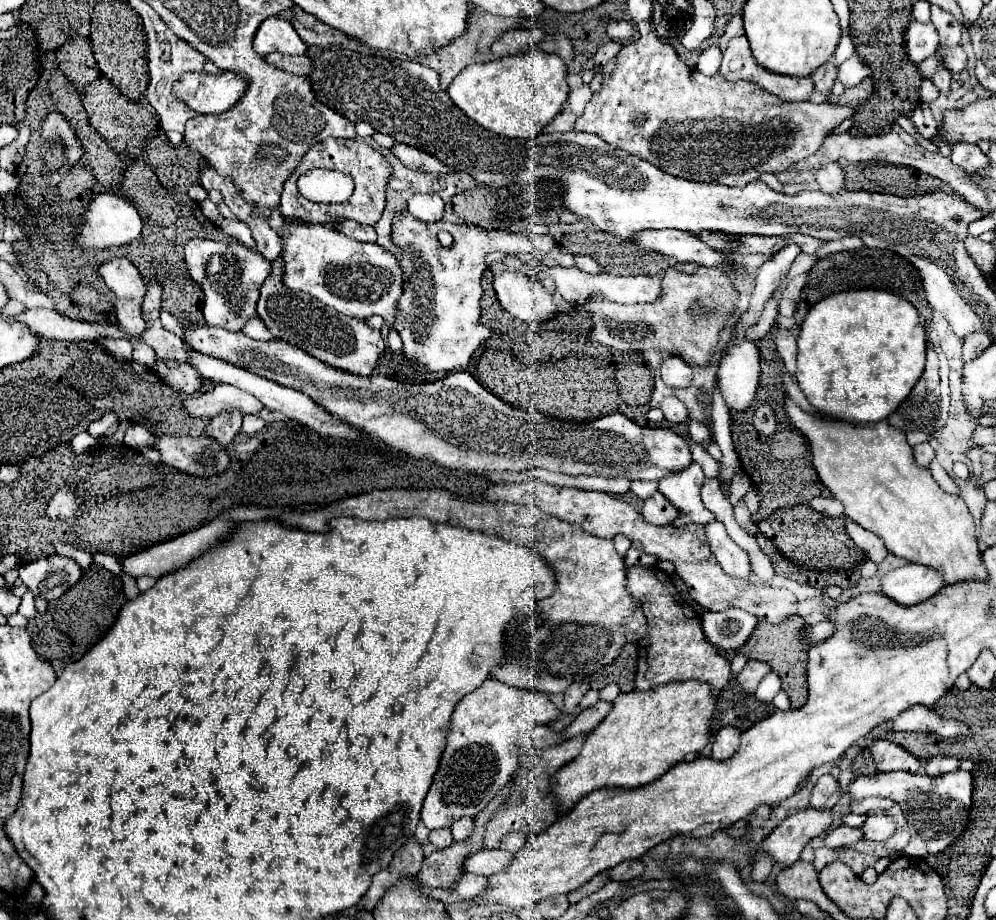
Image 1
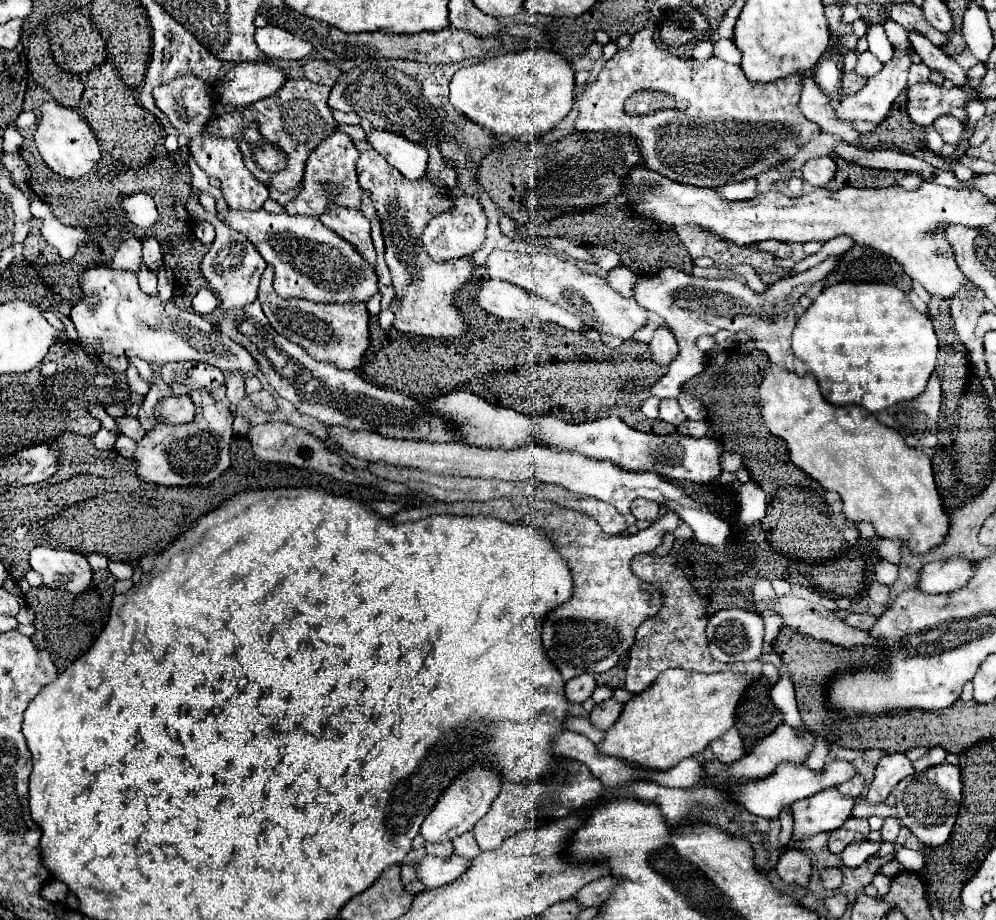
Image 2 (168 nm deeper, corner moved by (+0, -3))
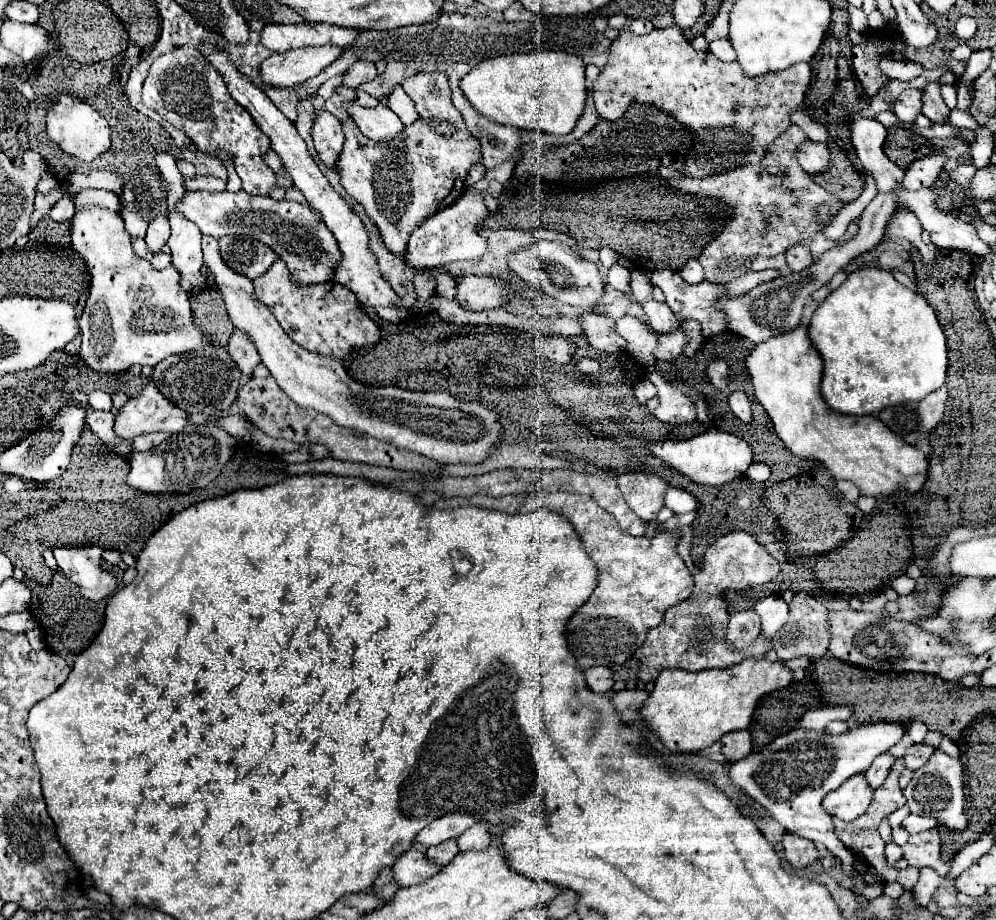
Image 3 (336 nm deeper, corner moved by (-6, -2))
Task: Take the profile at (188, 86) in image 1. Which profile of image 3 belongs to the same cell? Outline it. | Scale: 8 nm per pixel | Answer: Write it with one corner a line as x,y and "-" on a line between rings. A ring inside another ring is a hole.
302,47
286,53
270,55
260,67
260,79
270,87
294,87
304,83
306,79
318,75
324,67
328,67
338,55
342,47

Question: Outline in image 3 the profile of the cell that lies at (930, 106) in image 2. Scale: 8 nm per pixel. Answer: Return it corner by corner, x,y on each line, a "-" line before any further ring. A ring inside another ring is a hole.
906,89
898,95
894,103
894,113
904,123
914,123
918,113
922,113
922,93
920,89

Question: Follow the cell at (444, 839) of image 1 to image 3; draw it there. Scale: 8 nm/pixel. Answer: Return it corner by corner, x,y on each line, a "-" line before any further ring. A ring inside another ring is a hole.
450,839
450,841
444,841
440,845
434,845
434,847
428,847
426,855
430,861
438,863
438,865
448,865
458,853
458,845
456,845
456,839

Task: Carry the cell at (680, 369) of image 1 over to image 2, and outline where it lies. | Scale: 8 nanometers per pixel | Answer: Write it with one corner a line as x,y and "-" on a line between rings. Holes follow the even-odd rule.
664,326
656,328
656,332
654,332
652,340
650,340
650,350
652,350
652,360
658,366
670,366
670,362
678,354
678,346
676,346
674,334
668,328
664,328

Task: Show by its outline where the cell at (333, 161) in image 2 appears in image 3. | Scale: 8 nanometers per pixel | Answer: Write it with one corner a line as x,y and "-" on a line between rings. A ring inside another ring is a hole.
316,109
314,125
312,125
312,137
314,137
314,147
316,147
320,161
328,169
336,171
338,157
342,153
342,145
346,139
344,131
342,131
342,123
334,115

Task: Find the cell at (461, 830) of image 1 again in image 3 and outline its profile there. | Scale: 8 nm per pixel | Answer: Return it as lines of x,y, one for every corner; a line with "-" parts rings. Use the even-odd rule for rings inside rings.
478,823
478,825
472,825
470,831
462,833
458,837
458,847
460,851
482,851
486,847
490,847
492,839
488,835
488,823

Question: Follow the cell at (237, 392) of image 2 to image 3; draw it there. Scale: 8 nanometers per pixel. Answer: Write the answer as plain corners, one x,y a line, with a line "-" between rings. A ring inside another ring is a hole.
234,331
234,335
230,337
230,343
228,343
228,353
230,357
236,361
238,369
242,371
242,375
250,377
252,371
260,365
260,357
254,349
254,345
250,343
250,339
242,333
242,331

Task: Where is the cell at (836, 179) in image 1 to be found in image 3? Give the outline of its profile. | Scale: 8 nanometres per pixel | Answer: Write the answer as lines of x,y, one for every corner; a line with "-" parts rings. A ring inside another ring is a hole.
806,141
806,145
802,145
802,149
798,153
798,161
800,161
802,169
810,175
824,173
830,165
830,149
826,143

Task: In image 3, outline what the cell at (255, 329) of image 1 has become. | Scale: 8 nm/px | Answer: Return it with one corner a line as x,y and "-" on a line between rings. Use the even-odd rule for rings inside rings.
204,235
202,251
204,265
214,273
216,285
224,295
234,329
250,337
270,375
296,405
328,415
336,425
368,433
370,437
416,451
440,463
482,463
490,455
490,449
498,445
498,415
480,403
462,403
448,393
416,393
400,387
364,385
346,373
342,359
324,357
296,345
286,337
270,309
256,297
252,281
224,265
218,253
218,239

